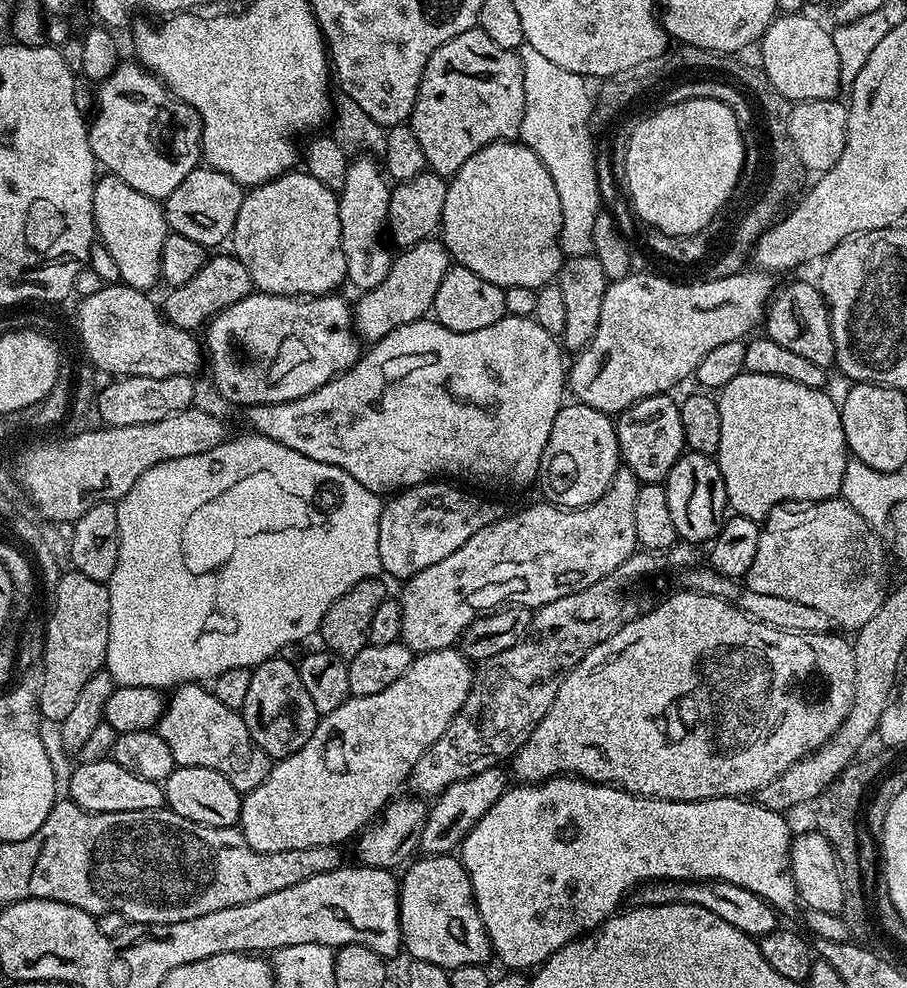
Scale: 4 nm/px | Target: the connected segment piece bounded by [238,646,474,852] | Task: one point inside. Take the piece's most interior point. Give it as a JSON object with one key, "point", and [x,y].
{"point":[359,755]}

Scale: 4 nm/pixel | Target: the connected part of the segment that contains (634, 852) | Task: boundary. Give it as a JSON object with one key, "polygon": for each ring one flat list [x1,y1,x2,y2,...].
{"polygon":[[565,774,563,776,552,776,548,780,542,780,538,784,521,783,519,786,509,787,503,792,482,814,482,818,466,834,463,844,458,849,458,859,463,864,466,874,470,878,472,893,478,906,478,914,482,914,482,922,488,931,488,937,492,943,495,959,501,960,508,970,535,970,541,964,550,959,553,952,564,948,571,940,578,940,581,936,597,929,604,921,615,916,621,911,624,895,627,892,635,893,637,889,654,880,725,880,734,886,742,886,758,898,762,898,776,909,777,913,792,912,798,908,798,897,796,894,796,883,792,873,790,854,792,853,792,842,794,832,788,829,788,824,783,815,774,810,766,810,766,806,756,803,752,798,741,798,739,796,719,796,709,800,659,800,649,796,639,796,628,792,624,788,618,788,614,784,597,784,595,780,581,780,579,776]]}

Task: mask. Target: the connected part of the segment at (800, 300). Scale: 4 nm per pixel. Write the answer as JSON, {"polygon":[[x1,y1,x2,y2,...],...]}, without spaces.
{"polygon":[[800,280,797,284,788,284,784,289,775,293,769,303,766,313,766,335,778,346,807,358,810,362,822,366,825,370,831,369,836,362,836,347,834,334,828,317,828,304,824,295,820,293,815,283,807,284]]}

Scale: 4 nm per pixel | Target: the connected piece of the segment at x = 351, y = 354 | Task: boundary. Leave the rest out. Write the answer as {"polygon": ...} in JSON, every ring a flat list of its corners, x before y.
{"polygon":[[257,291,213,316,203,329,202,344,206,349,206,368,212,371,217,394,239,406,277,404,302,398,326,386,326,382,351,368,362,355,361,341,352,327,352,308,340,294,301,298]]}

